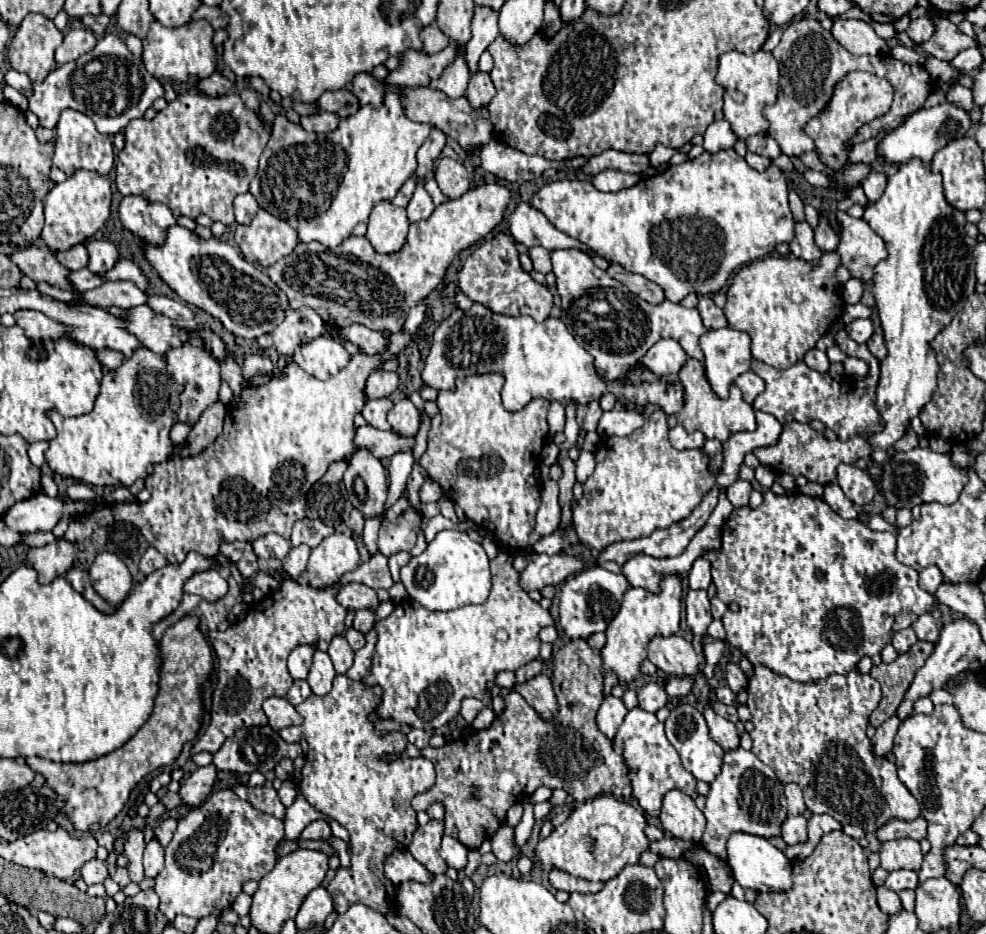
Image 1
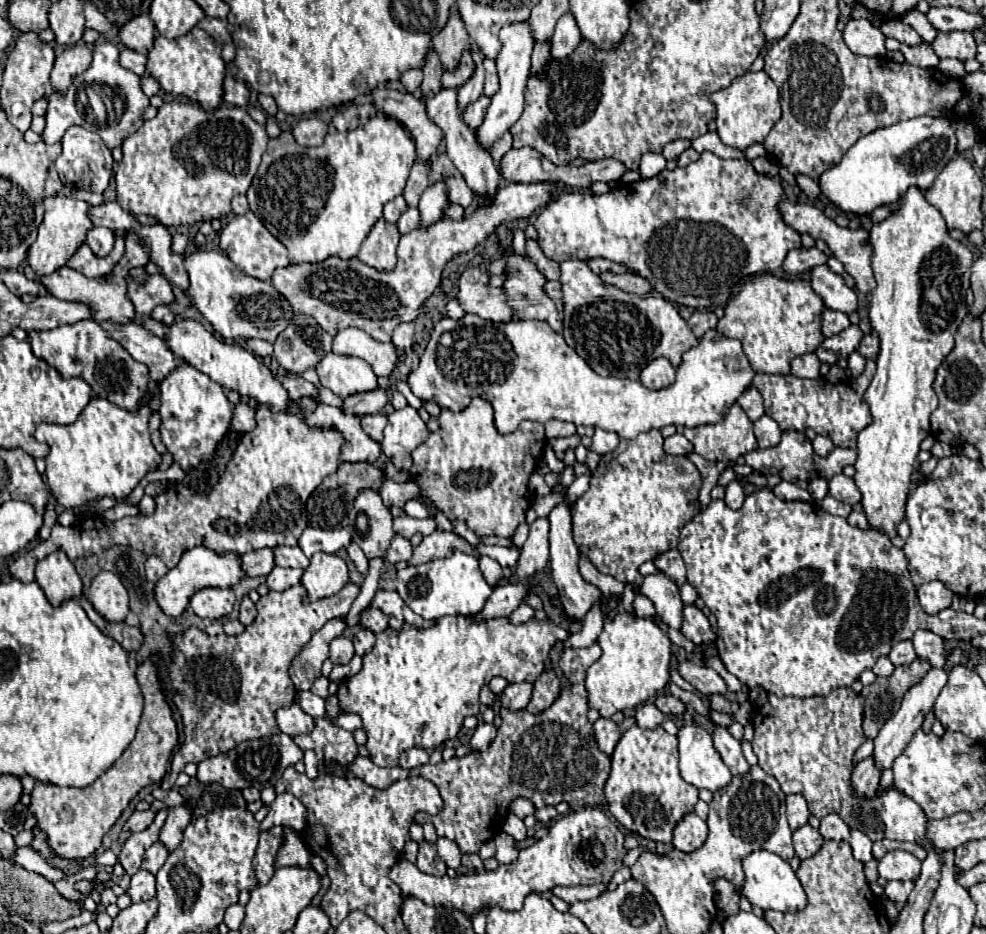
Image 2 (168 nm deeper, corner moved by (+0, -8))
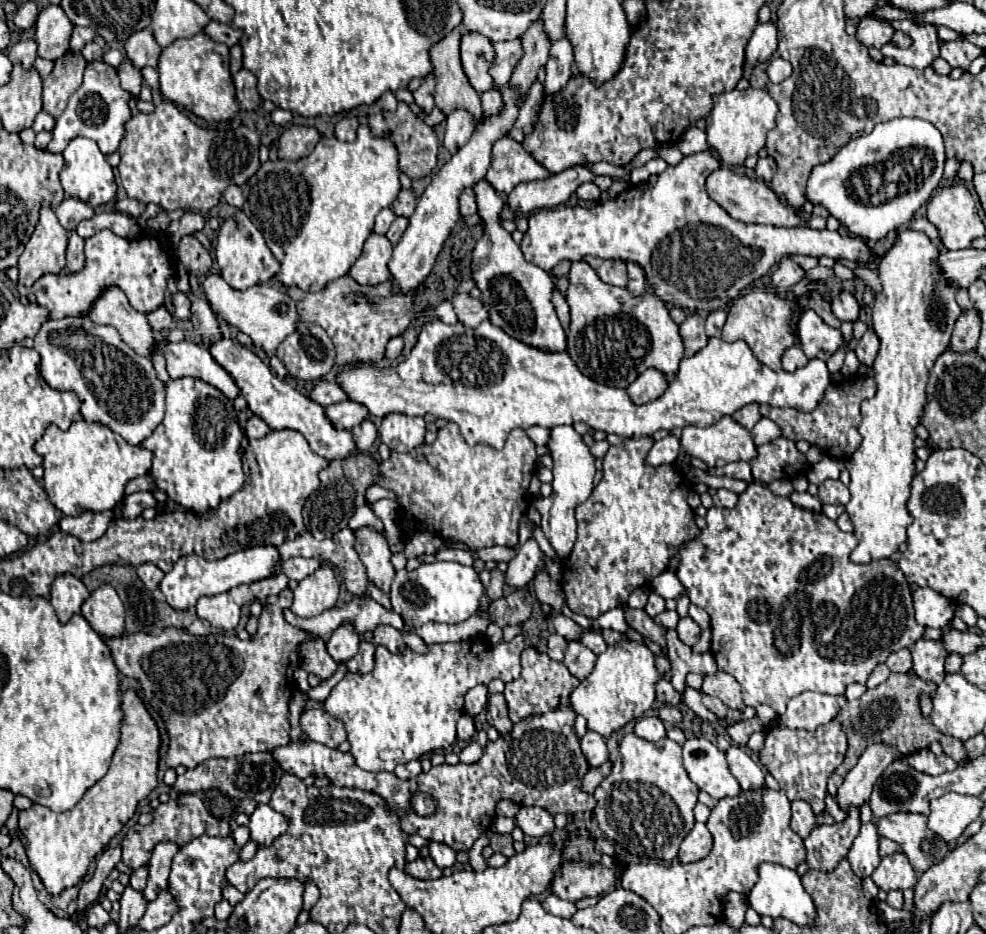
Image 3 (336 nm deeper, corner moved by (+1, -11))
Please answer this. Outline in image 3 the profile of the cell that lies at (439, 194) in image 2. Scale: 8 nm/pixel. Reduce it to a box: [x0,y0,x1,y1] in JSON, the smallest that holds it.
[390,86,520,292]

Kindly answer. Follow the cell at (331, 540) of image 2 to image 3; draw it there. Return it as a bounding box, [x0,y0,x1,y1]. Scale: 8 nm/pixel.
[348,506,384,532]

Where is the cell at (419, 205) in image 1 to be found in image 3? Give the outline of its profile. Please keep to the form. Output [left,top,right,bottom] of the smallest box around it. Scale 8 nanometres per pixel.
[386,216,408,246]

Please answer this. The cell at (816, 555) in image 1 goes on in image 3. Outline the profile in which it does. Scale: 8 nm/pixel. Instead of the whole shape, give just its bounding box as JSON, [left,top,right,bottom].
[678,482,924,714]

